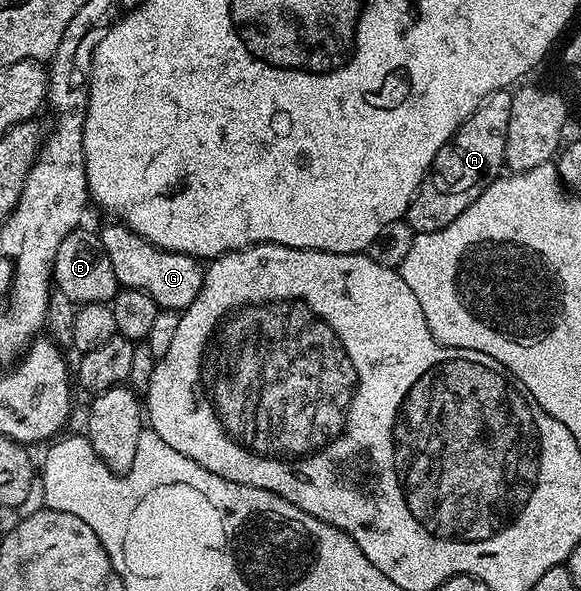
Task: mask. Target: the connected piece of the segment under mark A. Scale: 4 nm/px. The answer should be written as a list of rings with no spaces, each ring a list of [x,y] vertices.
[[[510,89],[485,96],[479,107],[461,123],[458,132],[439,149],[405,215],[405,220],[416,234],[437,232],[453,224],[453,220],[457,220],[457,216],[461,216],[461,212],[465,212],[465,208],[485,192],[488,184],[500,177],[505,166],[503,157],[509,132],[511,96]]]

